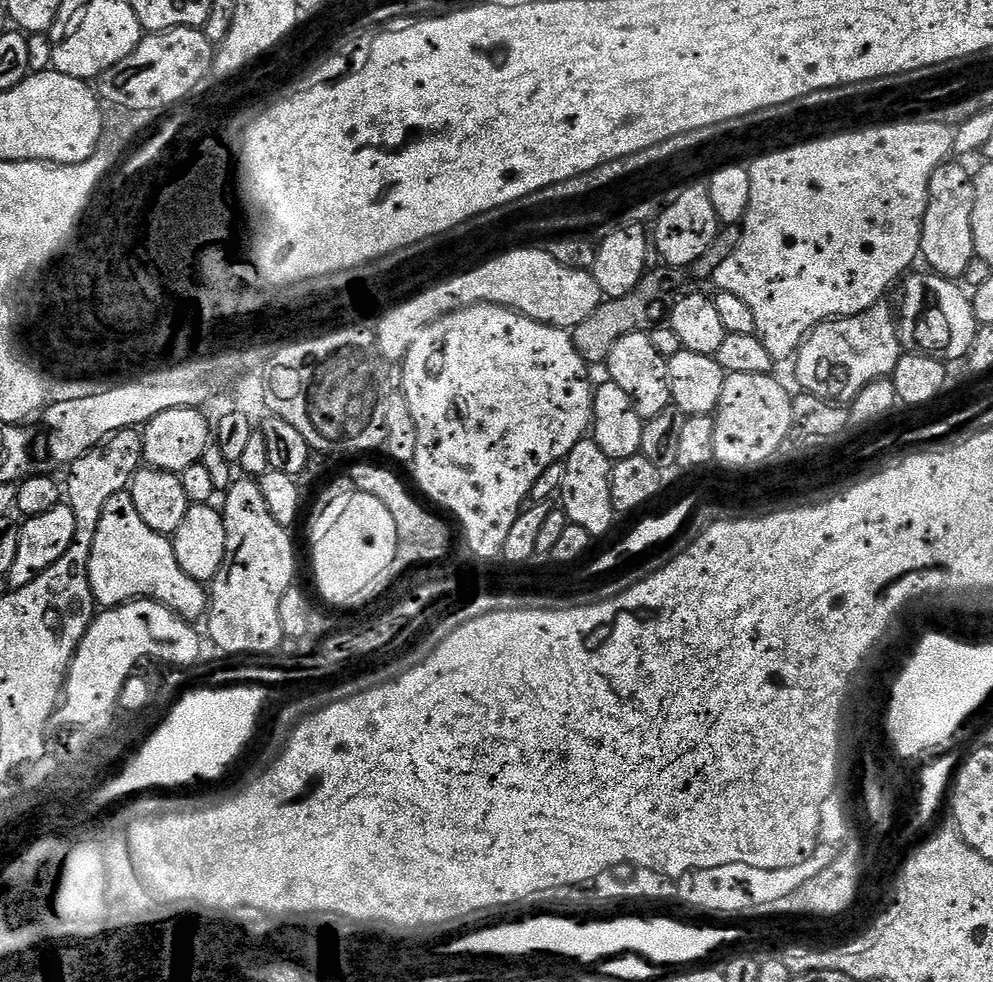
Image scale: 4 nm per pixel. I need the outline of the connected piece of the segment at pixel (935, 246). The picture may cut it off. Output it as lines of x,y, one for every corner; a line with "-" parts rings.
945,162
934,170
930,178
930,190
926,202
926,214
922,222
920,256
931,271
947,280
959,281
966,274
966,266
977,259
974,246
974,176
960,164

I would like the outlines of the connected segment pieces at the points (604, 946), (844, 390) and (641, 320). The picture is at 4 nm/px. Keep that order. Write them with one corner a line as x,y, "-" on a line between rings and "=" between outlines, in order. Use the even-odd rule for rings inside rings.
536,916
521,924
500,922
500,932
491,926
472,930
472,940
460,940
454,954
461,958
478,958
484,952
496,952
503,958
504,948
533,948
537,954
572,952
572,957
576,957
616,952
623,957
627,948
636,948
636,952
648,952
648,956
656,956
656,960
692,960
692,956
708,952
708,948
712,948
712,944
720,944
720,940
724,940
724,926
695,928
692,924
679,924
676,920
600,920
597,924
579,924
564,916
=
881,302
870,306
857,316
844,316
840,320
827,320
820,324
813,332
809,332
800,346
799,352
794,357
796,364
796,380
801,384
807,395
818,399
827,400
833,406
848,406
855,400
856,395
870,382
891,377
892,372
898,366
902,349
900,346
900,335
896,329
898,316
888,302
=
655,270
645,272
642,282
638,282
638,286
630,290
630,294
617,300
605,299
598,306
598,310
594,310
590,318
586,318
586,322
571,329
574,346
589,366
603,365
607,361
610,350
614,350
614,342
618,342
618,338
626,338
626,334
635,332
649,333
663,321
660,320
663,316
665,319
666,313
674,303
672,291
676,288
676,280
672,276
667,276
672,274
664,272
655,272

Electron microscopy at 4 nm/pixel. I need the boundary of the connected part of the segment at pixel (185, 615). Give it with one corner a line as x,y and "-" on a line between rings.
125,490
114,494
114,498
110,498
110,502
106,502
106,510
102,510
102,522
98,522
98,534
94,534
94,550
90,550
90,586
92,587
92,593
96,599
97,605
101,609
116,608
128,601
133,600
156,600
160,604
164,604
172,612
176,612
177,615
183,620
189,622
196,622
196,619
203,617
208,610
208,602
210,599
210,592
207,587
201,581
190,578
190,574
186,574
186,570
182,570
182,566
178,566
178,558
174,554
172,549
172,541
169,537
162,535
161,532
155,532
150,530
150,526
146,526
146,522
142,522
142,517
138,515
138,510
134,506
134,498
131,491

